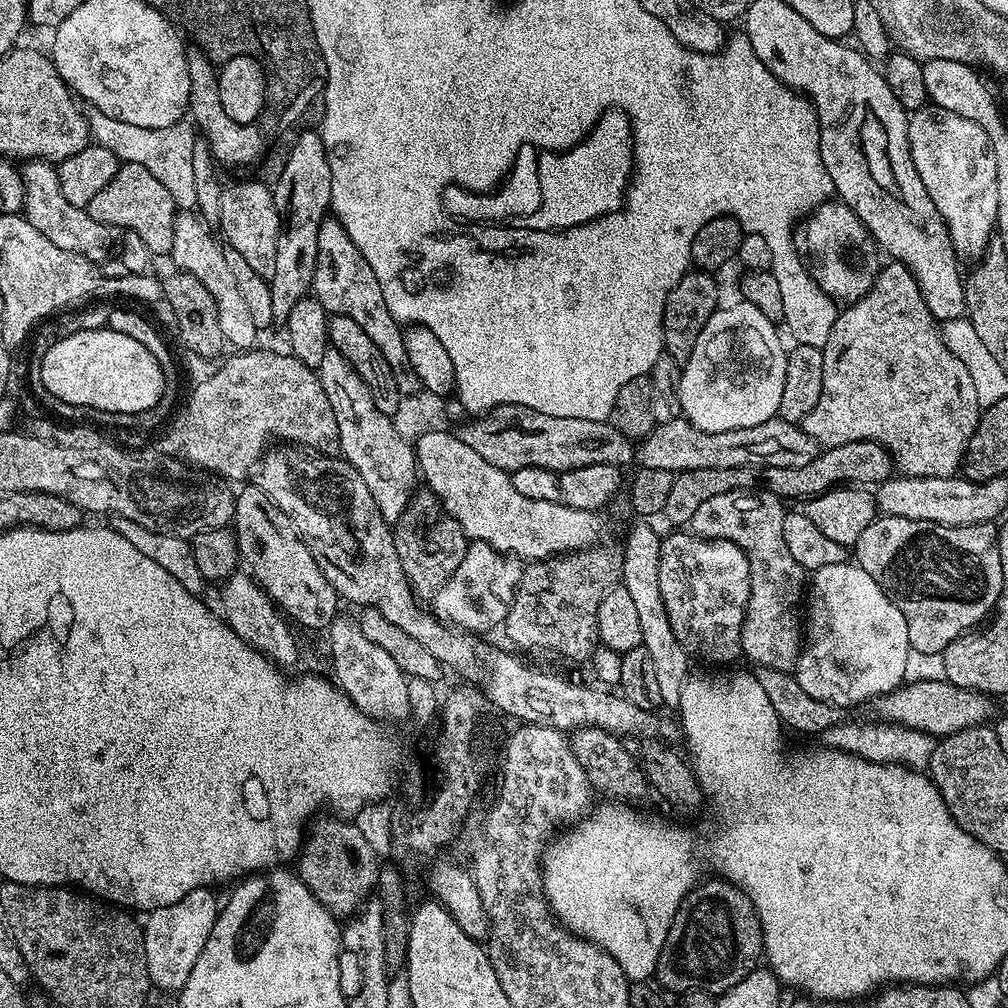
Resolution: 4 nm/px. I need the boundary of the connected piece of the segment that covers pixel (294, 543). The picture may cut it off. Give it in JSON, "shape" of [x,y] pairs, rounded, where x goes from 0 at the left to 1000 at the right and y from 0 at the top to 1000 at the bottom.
{"shape":[[[247,482],[239,488],[235,487],[233,493],[234,541],[238,543],[238,556],[246,559],[245,566],[291,620],[324,624],[334,614],[335,592],[333,582],[318,565],[313,549],[305,544],[288,514],[284,514],[284,510],[280,510],[280,506],[276,506],[276,502],[268,498],[260,485]]]}

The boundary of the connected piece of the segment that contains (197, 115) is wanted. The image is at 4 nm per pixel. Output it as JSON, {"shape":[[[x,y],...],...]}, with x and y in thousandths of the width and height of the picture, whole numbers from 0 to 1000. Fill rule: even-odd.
{"shape":[[[187,52],[187,68],[188,69],[188,97],[187,111],[191,124],[200,132],[200,137],[210,148],[210,157],[215,164],[226,167],[242,167],[250,163],[262,151],[264,136],[254,123],[232,121],[220,106],[220,97],[216,97],[216,67],[201,52]]]}

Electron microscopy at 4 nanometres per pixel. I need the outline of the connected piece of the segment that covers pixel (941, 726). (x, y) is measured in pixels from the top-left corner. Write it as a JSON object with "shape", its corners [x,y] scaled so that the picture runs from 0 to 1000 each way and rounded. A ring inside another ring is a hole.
{"shape":[[[935,674],[916,675],[906,679],[898,677],[892,683],[888,683],[886,687],[868,690],[863,696],[863,703],[865,702],[866,708],[869,709],[866,711],[870,715],[878,718],[894,718],[896,722],[906,722],[926,732],[936,732],[959,722],[971,722],[979,719],[985,713],[984,698],[986,698],[985,691],[981,690],[979,687],[967,687],[961,683],[946,681],[941,675]]]}

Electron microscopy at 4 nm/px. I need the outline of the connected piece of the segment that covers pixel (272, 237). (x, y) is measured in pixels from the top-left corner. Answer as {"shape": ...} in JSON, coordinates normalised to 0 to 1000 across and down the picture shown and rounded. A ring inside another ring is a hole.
{"shape":[[[242,179],[239,183],[226,183],[220,192],[217,229],[222,229],[224,242],[236,248],[241,257],[260,276],[269,279],[272,259],[276,257],[276,232],[278,213],[274,207],[271,188],[254,179]]]}

